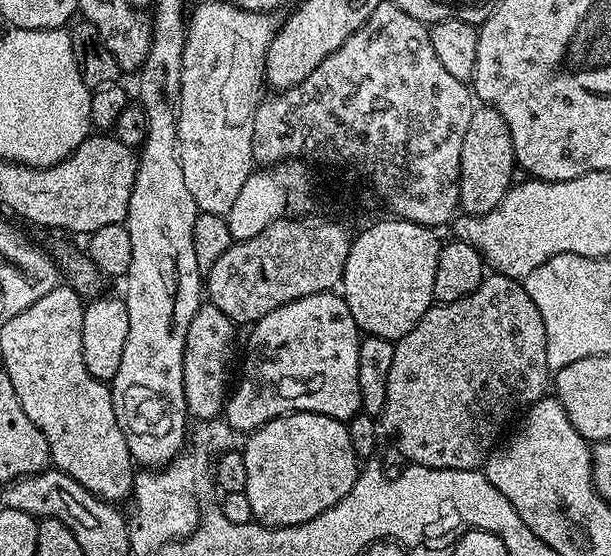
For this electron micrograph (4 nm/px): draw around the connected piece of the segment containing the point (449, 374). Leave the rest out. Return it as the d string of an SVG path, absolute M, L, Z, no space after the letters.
M486 273L475 292L454 302L430 306L407 336L396 339L393 351L395 357L391 359L391 372L387 372L387 398L379 415L379 426L389 433L394 448L406 458L404 461L414 466L436 470L484 467L485 459L506 433L505 425L517 413L518 417L546 397L551 386L543 316L539 316L539 308L527 296L524 285L506 274Z

